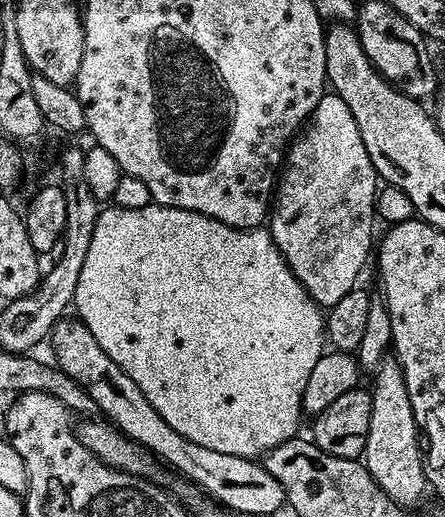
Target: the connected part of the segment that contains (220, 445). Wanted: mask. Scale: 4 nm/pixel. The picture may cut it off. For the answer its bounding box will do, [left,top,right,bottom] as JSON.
[73,204,325,459]

